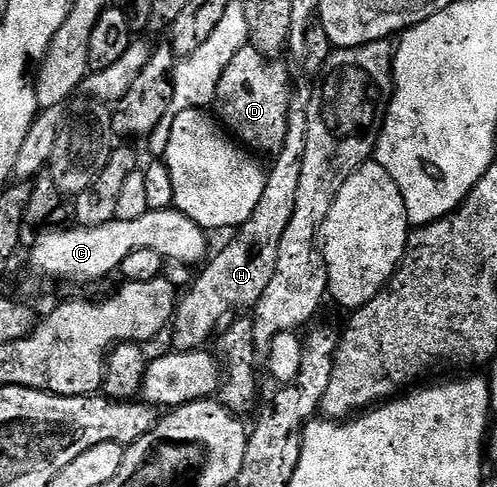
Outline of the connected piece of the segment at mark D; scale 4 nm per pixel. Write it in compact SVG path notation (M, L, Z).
M246 46L238 50L238 54L230 58L226 70L222 70L222 78L216 87L215 115L243 147L261 157L274 158L286 146L292 87L289 65L283 59L266 57L259 49Z

